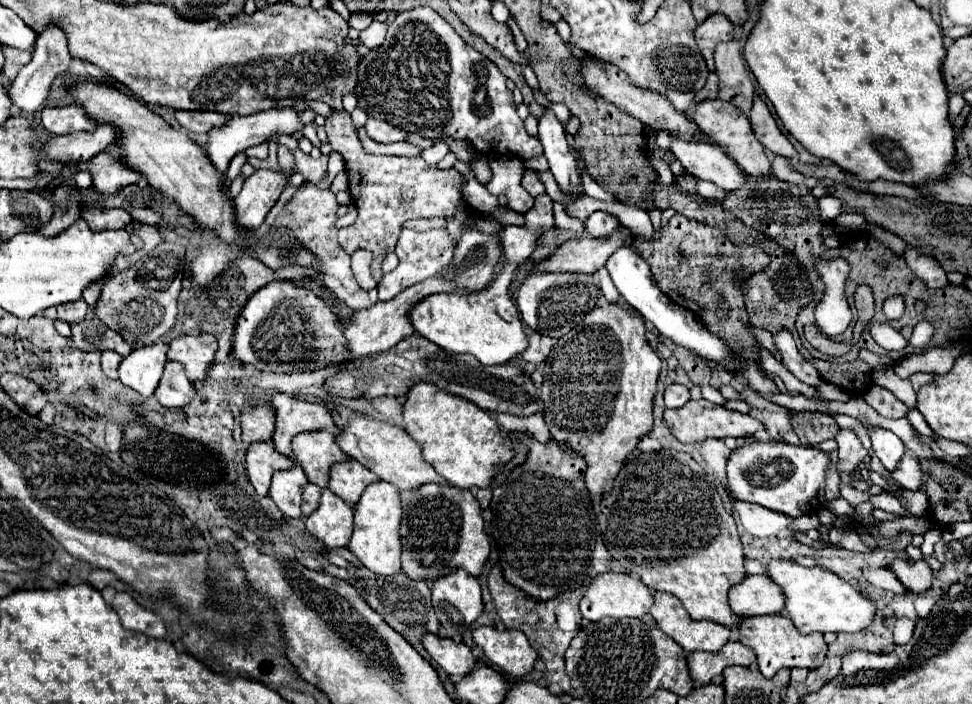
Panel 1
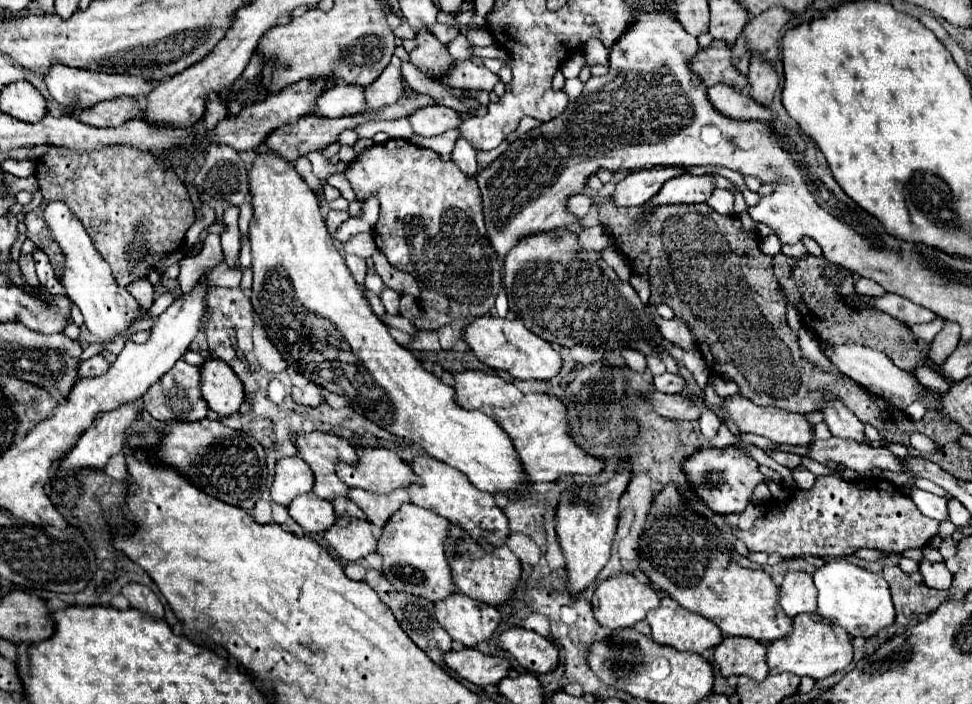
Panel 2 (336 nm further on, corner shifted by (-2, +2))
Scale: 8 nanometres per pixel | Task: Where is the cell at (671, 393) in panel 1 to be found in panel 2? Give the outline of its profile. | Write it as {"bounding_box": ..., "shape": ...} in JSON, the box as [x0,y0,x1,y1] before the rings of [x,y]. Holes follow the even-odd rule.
{"bounding_box":[654,373,684,393],"shape":[[[662,373],[662,375],[656,375],[654,377],[654,387],[662,393],[680,393],[684,389],[684,379],[680,375],[672,375],[672,373]]]}

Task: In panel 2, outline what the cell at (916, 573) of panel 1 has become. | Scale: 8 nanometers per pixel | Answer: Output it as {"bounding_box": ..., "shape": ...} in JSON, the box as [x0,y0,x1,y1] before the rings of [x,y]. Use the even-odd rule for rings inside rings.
{"bounding_box":[920,561,952,591],"shape":[[[920,561],[920,573],[924,577],[924,585],[946,591],[952,585],[952,573],[946,569],[944,563],[930,563]]]}

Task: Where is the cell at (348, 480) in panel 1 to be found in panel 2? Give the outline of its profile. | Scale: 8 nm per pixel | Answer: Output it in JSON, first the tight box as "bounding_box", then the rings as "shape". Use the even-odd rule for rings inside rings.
{"bounding_box":[350,489,410,527],"shape":[[[350,489],[350,499],[368,515],[368,521],[376,527],[384,527],[386,521],[404,505],[410,503],[406,489],[396,489],[390,495],[378,495],[364,489]]]}

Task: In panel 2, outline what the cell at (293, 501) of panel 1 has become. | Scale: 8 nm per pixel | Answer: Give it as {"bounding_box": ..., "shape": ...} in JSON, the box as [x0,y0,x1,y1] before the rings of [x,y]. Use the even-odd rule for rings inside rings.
{"bounding_box":[290,493,336,533],"shape":[[[306,493],[296,497],[290,507],[290,517],[308,533],[324,533],[334,525],[336,513],[330,501],[322,501],[314,493]]]}

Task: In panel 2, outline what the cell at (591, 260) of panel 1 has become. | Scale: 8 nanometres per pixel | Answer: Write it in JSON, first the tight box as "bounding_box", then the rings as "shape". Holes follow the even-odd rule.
{"bounding_box":[650,175,714,205],"shape":[[[682,175],[666,181],[662,191],[650,201],[652,205],[664,203],[704,203],[714,191],[714,177],[710,175]]]}

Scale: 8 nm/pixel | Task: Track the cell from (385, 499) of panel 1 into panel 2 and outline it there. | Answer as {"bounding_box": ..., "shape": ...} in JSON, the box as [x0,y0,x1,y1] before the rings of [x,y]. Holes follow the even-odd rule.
{"bounding_box":[378,503,456,601],"shape":[[[406,503],[400,507],[400,511],[386,523],[382,529],[382,537],[378,541],[378,553],[382,555],[382,573],[386,579],[404,593],[412,593],[430,601],[440,601],[450,597],[456,591],[456,585],[452,583],[452,571],[444,557],[444,541],[448,537],[450,521],[426,511],[414,503]]]}

